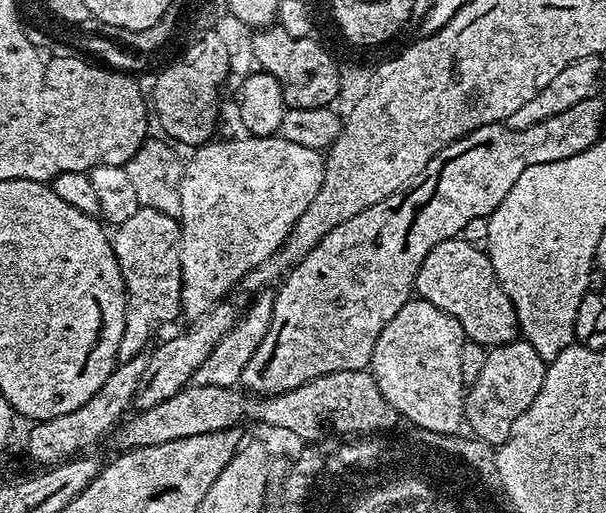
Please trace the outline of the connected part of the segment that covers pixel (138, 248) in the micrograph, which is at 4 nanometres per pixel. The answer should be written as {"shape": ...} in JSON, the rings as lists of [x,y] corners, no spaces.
{"shape":[[[140,207],[133,218],[121,222],[114,229],[111,236],[111,248],[121,270],[123,285],[127,291],[127,309],[125,310],[125,330],[119,347],[118,363],[129,362],[133,357],[144,351],[143,347],[158,333],[159,329],[170,325],[174,316],[180,315],[182,306],[182,270],[181,270],[181,246],[179,245],[179,233],[181,225],[176,217]]]}

